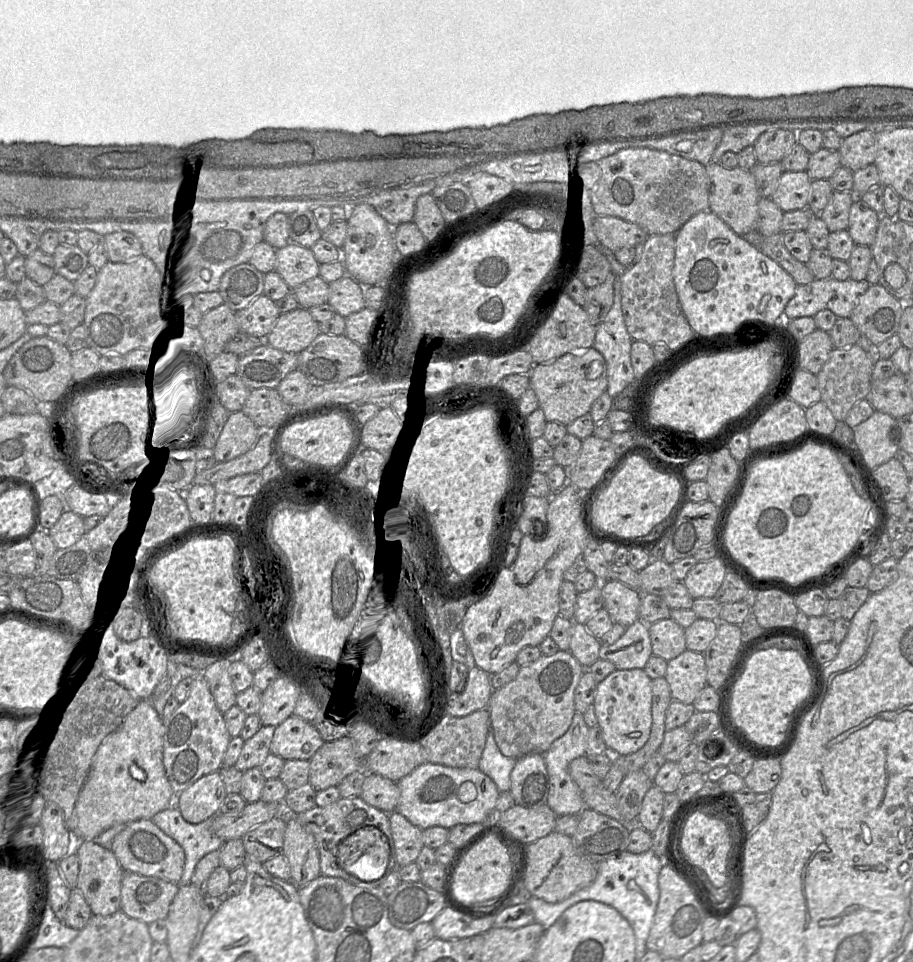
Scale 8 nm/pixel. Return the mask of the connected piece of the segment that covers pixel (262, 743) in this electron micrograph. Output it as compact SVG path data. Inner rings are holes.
M262 725L256 734L244 741L241 753L234 765L236 769L245 772L262 765L270 754L270 744L275 728L272 725Z

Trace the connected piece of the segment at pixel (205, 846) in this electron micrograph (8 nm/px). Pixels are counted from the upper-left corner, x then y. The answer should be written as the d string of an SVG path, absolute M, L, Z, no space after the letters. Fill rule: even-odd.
M176 805L158 812L151 819L184 850L185 865L179 886L191 883L199 860L206 854L220 849L225 843L212 831L213 818L208 818L199 824L191 824L182 817Z

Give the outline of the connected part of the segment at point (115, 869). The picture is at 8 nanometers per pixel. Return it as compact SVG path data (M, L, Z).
M75 840L73 850L79 858L77 889L81 891L93 915L109 916L120 909L124 870L111 851L93 840Z

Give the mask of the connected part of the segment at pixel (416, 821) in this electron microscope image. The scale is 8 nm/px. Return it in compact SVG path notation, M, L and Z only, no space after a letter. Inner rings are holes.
M425 762L397 782L400 796L396 810L416 827L451 829L458 824L484 823L495 819L501 794L495 782L479 768L455 768Z

